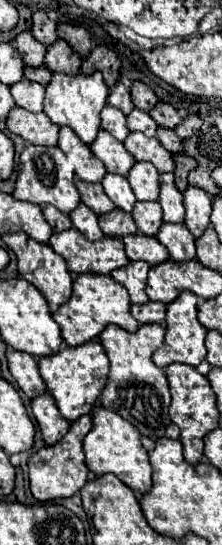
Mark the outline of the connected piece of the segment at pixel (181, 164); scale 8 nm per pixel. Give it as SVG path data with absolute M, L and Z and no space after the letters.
M176 156L174 158L174 162L176 162L176 170L174 170L174 178L176 178L176 186L184 192L186 188L188 188L188 182L186 182L186 176L188 176L188 172L190 170L194 170L196 168L196 160L194 158L190 158L190 156Z

